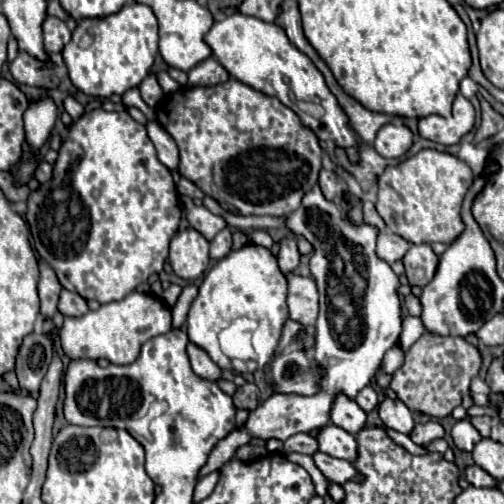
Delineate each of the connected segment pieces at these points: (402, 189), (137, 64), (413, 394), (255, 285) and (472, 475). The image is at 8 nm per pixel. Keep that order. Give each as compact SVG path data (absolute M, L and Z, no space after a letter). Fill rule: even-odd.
M420 150L416 156L400 162L398 166L386 168L378 178L376 210L392 232L412 244L450 244L464 230L460 206L472 182L474 174L460 158L448 152Z
M138 2L126 4L120 12L104 16L104 18L86 18L78 22L76 30L72 32L72 40L64 46L62 56L68 66L68 74L72 84L88 96L108 98L110 94L124 94L130 88L140 86L140 82L150 74L154 58L158 54L158 24L154 12Z
M426 332L406 352L404 366L394 372L390 388L412 412L424 412L428 416L442 418L448 416L462 402L462 396L468 394L470 380L478 376L480 364L482 362L480 362L478 348L468 344L464 338L438 336Z
M248 244L240 250L232 250L226 258L216 262L212 270L204 276L204 282L200 284L200 292L196 300L190 306L188 320L186 320L186 330L188 338L192 344L198 348L206 350L208 356L224 370L234 370L234 372L254 372L256 368L262 368L268 358L272 358L274 348L280 340L280 330L288 318L288 306L286 306L286 280L280 274L278 260L276 256L262 248ZM246 316L256 320L258 326L258 336L256 336L256 360L254 362L242 362L242 360L230 360L228 356L222 354L218 346L218 334L224 330L230 320Z
M476 464L466 466L464 474L466 474L466 480L476 488L492 488L492 486L496 486L496 480Z

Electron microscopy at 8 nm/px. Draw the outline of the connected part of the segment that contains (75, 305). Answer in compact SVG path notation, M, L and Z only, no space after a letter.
M62 290L60 302L58 302L58 310L64 316L84 316L88 312L88 304L80 294L70 292L70 290Z

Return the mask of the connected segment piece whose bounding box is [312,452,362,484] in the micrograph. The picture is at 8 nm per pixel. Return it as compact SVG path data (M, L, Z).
M314 452L312 454L316 466L320 468L320 472L334 484L344 484L348 480L354 480L354 482L362 482L362 476L356 472L354 464L352 462L344 462L344 460L338 460L338 458L332 458L328 454L322 454L322 452Z

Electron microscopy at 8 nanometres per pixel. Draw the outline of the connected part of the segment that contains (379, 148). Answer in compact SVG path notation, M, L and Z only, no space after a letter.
M386 124L380 128L374 150L384 158L400 158L412 146L412 132L404 124Z

